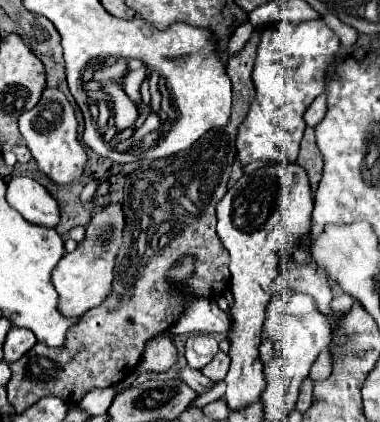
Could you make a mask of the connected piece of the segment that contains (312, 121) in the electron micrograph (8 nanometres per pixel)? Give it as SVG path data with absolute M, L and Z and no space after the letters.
M319 94L317 98L315 98L315 102L309 106L309 110L305 112L305 122L307 122L307 126L311 126L311 128L315 128L321 120L323 120L323 116L325 116L325 112L327 112L327 102L325 102L325 94Z

